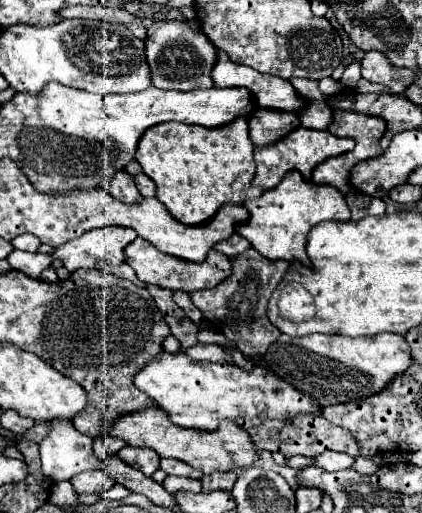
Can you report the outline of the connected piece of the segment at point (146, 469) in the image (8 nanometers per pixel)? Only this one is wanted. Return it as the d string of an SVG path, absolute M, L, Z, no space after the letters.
M130 445L122 447L118 451L118 457L124 463L128 463L128 465L138 467L148 477L158 469L158 461L160 461L160 457L154 451L150 451L150 449L138 449L138 447L130 447Z

